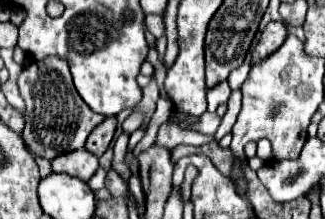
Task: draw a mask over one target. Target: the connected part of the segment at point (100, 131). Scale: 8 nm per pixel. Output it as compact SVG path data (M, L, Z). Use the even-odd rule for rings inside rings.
M106 117L106 119L104 119L100 125L96 125L94 131L88 135L86 149L90 149L90 153L94 153L94 155L100 157L100 155L108 149L110 141L112 141L112 137L114 137L114 131L116 131L116 117Z

